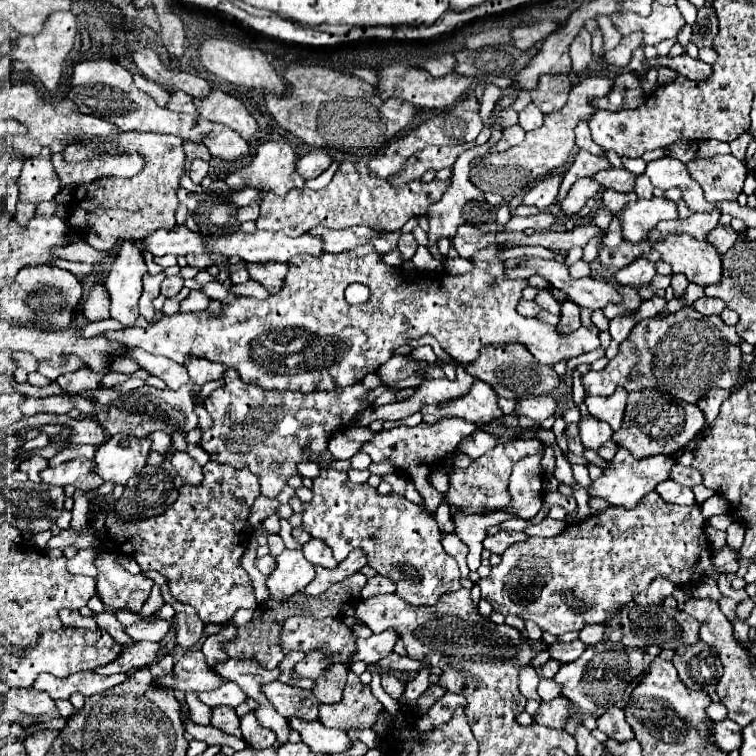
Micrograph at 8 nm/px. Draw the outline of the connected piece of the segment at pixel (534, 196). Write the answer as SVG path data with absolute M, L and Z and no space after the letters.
M553 175L553 177L547 177L539 183L535 183L523 197L523 205L535 205L539 211L545 211L549 205L555 203L555 195L557 195L557 189L559 189L559 183L561 183L561 175Z

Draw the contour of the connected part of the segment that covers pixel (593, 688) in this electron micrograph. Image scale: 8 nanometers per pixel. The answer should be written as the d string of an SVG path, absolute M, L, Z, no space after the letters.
M597 643L595 647L587 647L577 661L563 663L555 675L555 681L563 687L563 697L573 701L573 705L581 707L583 711L603 713L613 705L623 703L625 689L633 683L639 675L647 669L645 651L623 647L621 643Z

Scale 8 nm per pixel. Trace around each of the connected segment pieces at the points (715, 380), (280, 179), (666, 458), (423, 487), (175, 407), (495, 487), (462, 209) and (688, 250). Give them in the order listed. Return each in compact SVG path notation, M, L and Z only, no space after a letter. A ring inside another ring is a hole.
M685 307L671 315L655 315L649 319L639 321L629 337L621 343L619 353L615 359L609 361L609 365L603 371L587 371L583 375L583 387L589 391L589 395L613 395L617 387L625 387L627 391L639 391L639 389L659 389L671 393L675 399L697 403L705 393L713 387L721 389L737 389L743 385L745 375L741 369L741 337L735 329L735 325L727 325L719 315L705 317L697 313L693 307Z
M267 141L259 145L255 159L231 173L225 183L229 191L243 191L253 187L263 193L275 193L277 197L285 197L293 189L291 175L295 171L297 155L291 145L283 141Z
M619 449L617 455L611 459L611 465L603 473L603 477L599 477L597 481L591 483L589 495L601 497L601 499L609 501L611 505L635 509L639 505L639 501L657 487L657 483L669 479L673 465L675 465L675 459L671 455L653 455L653 457L635 459L627 449Z
M447 417L447 419L441 419L433 425L429 423L419 423L415 427L407 427L407 425L399 425L399 427L393 427L389 431L379 431L369 443L365 443L361 447L361 451L365 451L367 455L371 455L371 459L375 463L381 463L381 461L389 461L395 469L403 471L415 485L415 489L419 491L419 495L423 497L423 503L421 507L427 511L427 513L435 513L437 507L441 505L443 501L443 495L439 491L433 489L433 485L429 483L429 475L433 469L441 467L445 457L451 455L459 441L465 439L467 435L471 435L477 427L469 421L461 421L457 417Z
M183 385L177 391L171 389L155 389L155 387L139 387L135 391L123 393L117 389L97 387L91 391L83 391L81 397L93 397L101 409L95 411L97 423L111 435L117 433L133 433L137 437L147 437L153 431L165 431L165 433L187 433L197 427L197 415L195 415L195 401L191 393L191 385Z
M517 439L509 443L497 445L493 451L485 453L483 457L475 459L467 469L459 469L451 465L449 469L449 491L445 493L445 499L449 507L455 507L457 511L469 515L469 513L489 513L499 507L509 507L511 505L511 495L509 495L509 477L511 469L517 461L531 453L541 453L545 445L539 439Z
M493 125L491 127L491 139L481 145L481 147L473 147L473 149L467 149L465 153L461 153L453 165L453 173L451 173L451 185L447 187L447 191L443 193L443 199L437 203L437 205L431 205L429 207L429 231L428 250L439 261L444 261L445 256L441 255L437 242L440 238L453 237L457 227L459 225L477 225L477 223L489 223L493 221L493 205L485 203L485 197L483 197L483 191L477 189L473 183L471 183L471 169L475 167L475 159L483 159L487 153L491 153L491 149L497 145L497 141L503 137L503 127L501 125ZM483 203L483 207L481 207Z
M673 235L653 241L653 249L671 265L673 273L683 273L691 283L715 285L723 279L723 257L711 243L697 241L689 235Z

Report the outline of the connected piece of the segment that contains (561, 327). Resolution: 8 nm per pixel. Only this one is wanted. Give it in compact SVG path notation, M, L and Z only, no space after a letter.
M565 301L565 305L561 307L561 321L557 325L557 331L561 333L571 333L575 329L581 327L581 317L579 317L581 307L573 301Z

